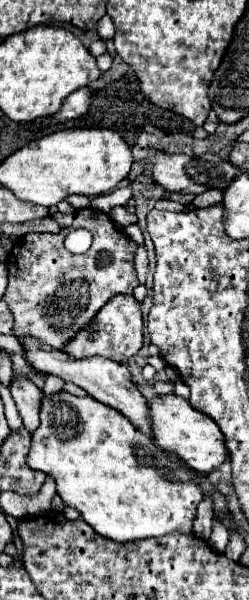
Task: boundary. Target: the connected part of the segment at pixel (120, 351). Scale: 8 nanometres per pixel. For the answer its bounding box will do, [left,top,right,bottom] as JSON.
[64,294,142,362]

